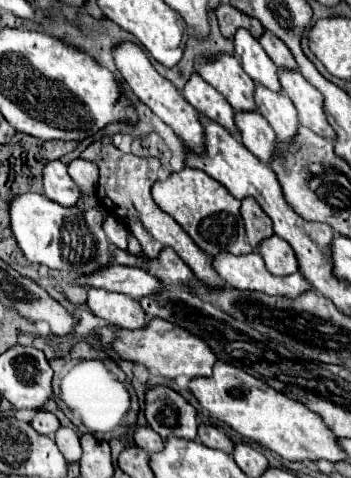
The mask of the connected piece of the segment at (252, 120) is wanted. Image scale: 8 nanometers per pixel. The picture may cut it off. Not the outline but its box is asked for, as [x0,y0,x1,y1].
[234,110,276,162]

